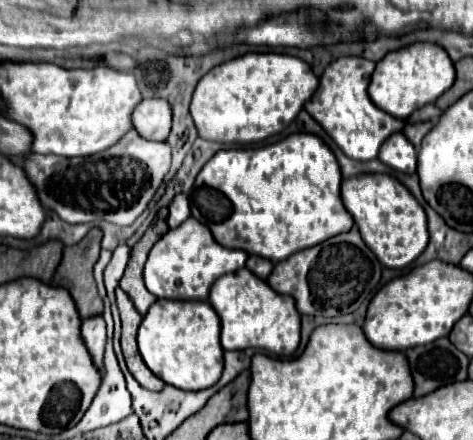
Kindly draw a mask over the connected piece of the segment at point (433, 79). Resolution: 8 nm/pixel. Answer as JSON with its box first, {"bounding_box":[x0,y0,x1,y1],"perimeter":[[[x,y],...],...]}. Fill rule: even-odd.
{"bounding_box":[369,42,455,120],"perimeter":[[[415,42],[389,52],[383,60],[377,62],[369,84],[369,96],[383,112],[407,120],[415,110],[423,108],[429,102],[435,102],[445,90],[453,86],[453,82],[455,68],[447,52],[431,42]]]}

